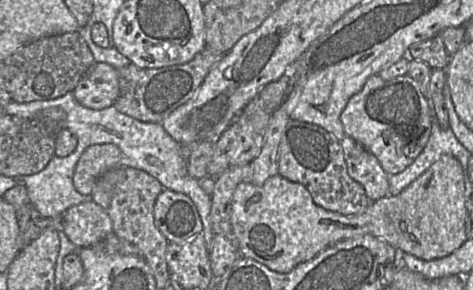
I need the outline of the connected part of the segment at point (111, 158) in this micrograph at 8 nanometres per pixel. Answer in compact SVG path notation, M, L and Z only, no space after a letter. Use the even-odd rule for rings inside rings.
M96 144L87 147L79 158L73 175L75 189L91 195L97 180L107 171L122 167L122 152L113 144Z

